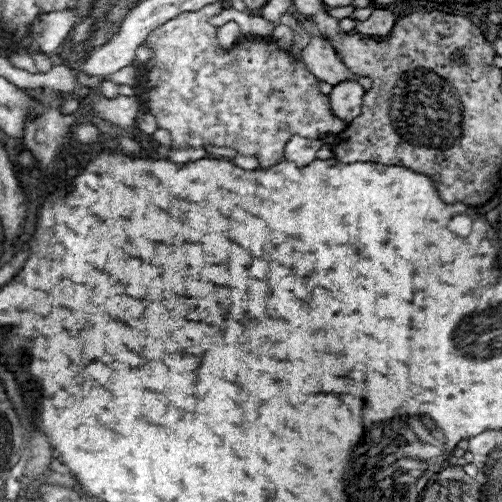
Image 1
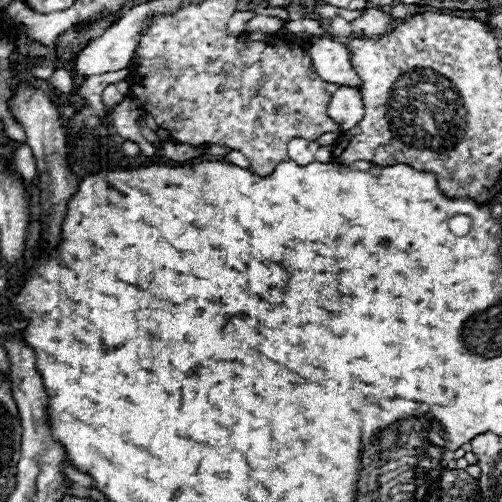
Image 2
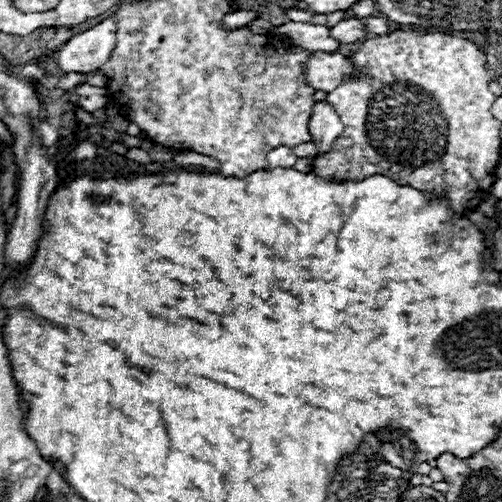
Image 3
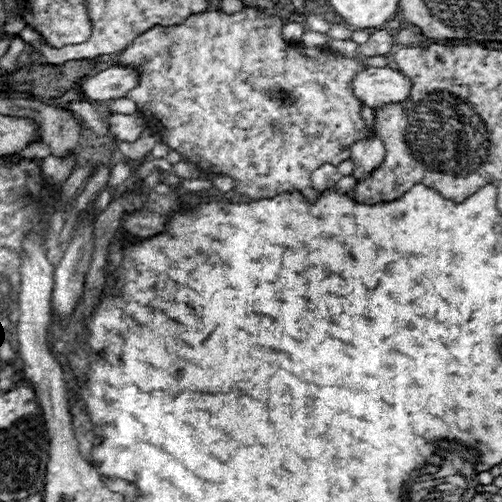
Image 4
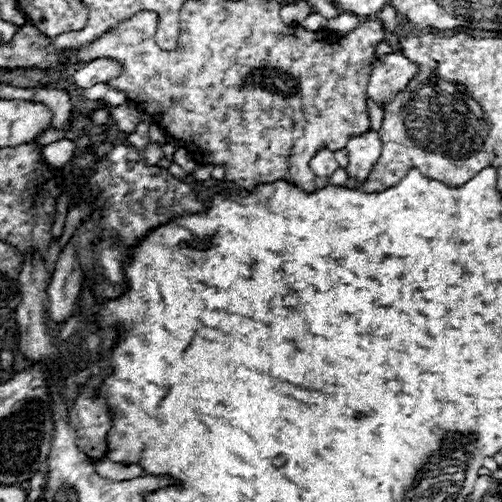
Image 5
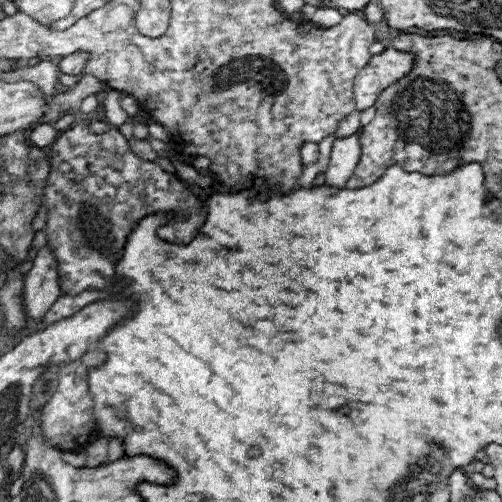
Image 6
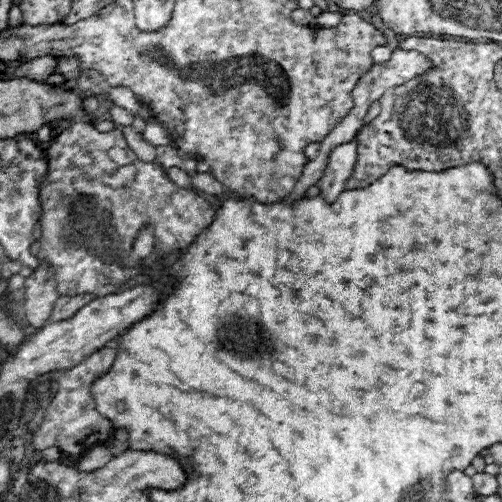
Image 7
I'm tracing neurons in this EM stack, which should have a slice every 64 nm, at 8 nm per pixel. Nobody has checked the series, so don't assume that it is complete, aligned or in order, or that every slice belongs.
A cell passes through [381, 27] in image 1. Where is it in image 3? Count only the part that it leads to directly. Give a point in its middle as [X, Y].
[350, 31]

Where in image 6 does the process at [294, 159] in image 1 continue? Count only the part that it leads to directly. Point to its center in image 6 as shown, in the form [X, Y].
[309, 151]

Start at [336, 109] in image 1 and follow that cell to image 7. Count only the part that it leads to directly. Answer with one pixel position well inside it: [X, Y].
[341, 164]

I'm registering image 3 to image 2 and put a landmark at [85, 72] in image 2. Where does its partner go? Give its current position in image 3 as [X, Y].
[67, 69]

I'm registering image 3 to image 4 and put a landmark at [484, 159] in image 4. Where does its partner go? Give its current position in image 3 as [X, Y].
[442, 154]

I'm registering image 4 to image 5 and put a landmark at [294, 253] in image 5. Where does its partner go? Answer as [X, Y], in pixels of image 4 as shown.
[296, 268]

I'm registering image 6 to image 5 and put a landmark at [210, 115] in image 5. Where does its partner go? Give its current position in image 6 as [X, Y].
[194, 104]

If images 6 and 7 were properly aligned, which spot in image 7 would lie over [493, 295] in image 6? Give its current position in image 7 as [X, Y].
[493, 295]

